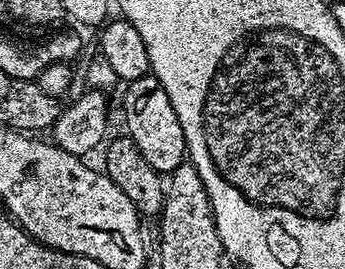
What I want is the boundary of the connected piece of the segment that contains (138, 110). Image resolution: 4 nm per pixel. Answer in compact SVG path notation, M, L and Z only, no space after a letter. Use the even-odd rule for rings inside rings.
M150 73L128 84L124 90L128 138L133 140L139 153L143 153L151 169L171 173L180 163L186 162L187 152L183 125L179 125L179 117L175 117L175 109L171 109L171 97L167 97L167 89L163 89L163 85L159 85L156 77Z

